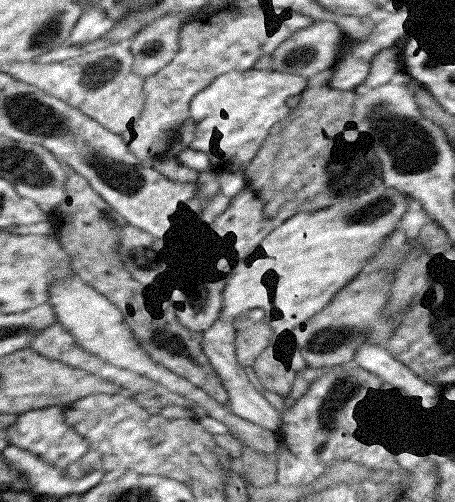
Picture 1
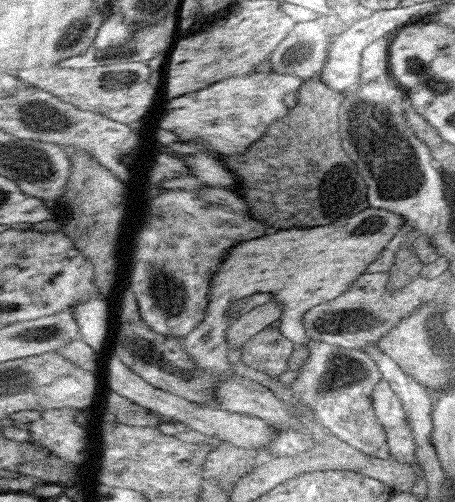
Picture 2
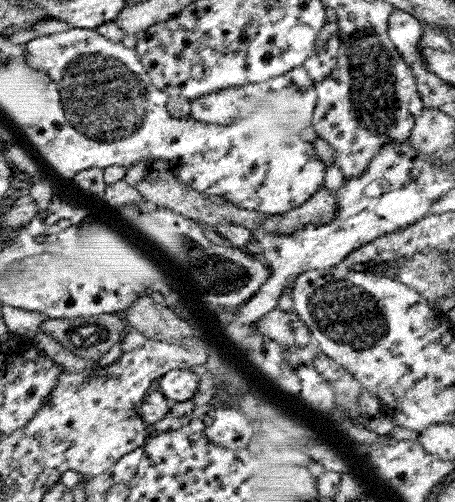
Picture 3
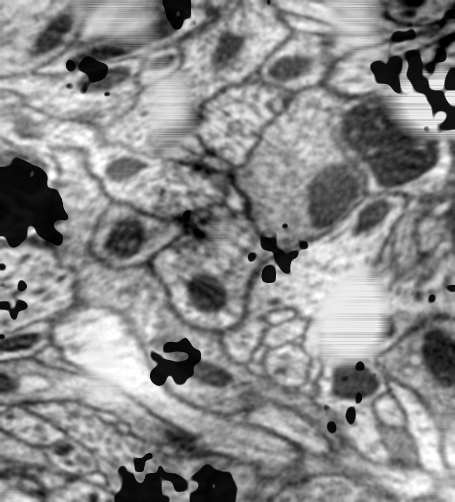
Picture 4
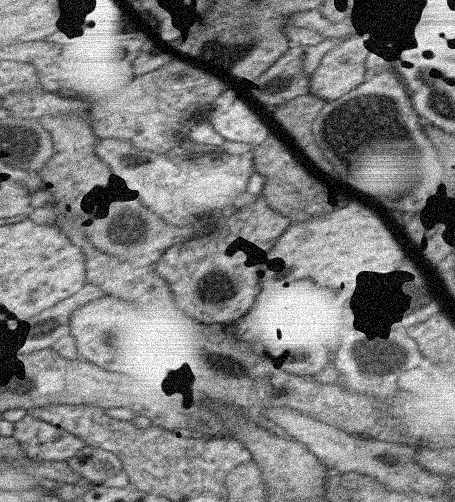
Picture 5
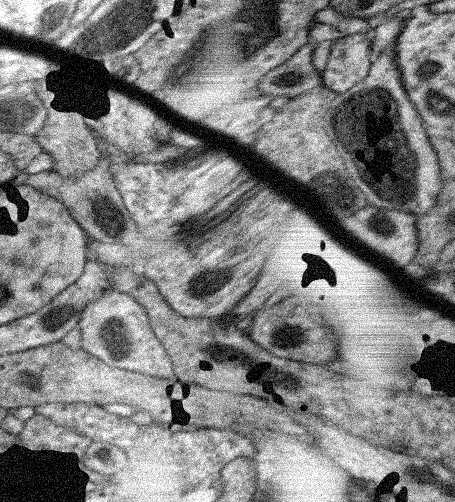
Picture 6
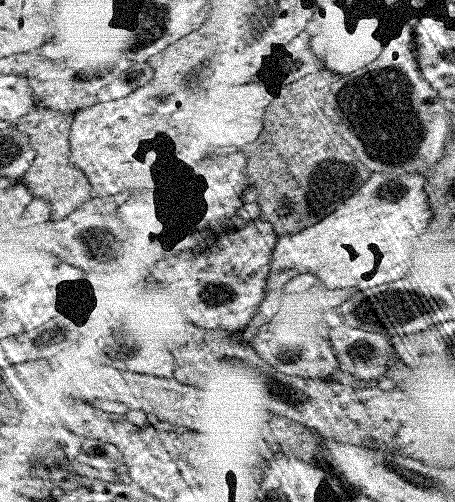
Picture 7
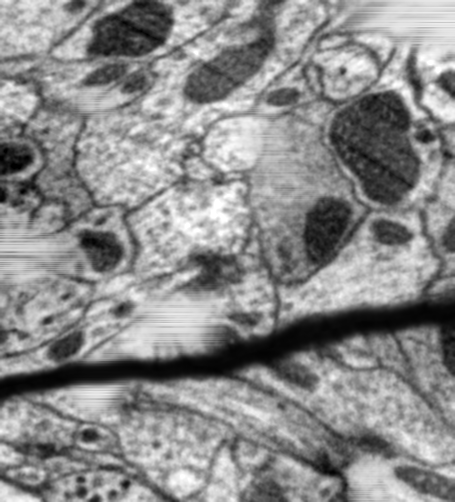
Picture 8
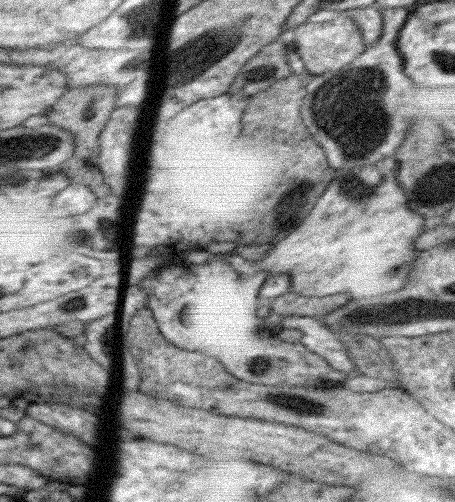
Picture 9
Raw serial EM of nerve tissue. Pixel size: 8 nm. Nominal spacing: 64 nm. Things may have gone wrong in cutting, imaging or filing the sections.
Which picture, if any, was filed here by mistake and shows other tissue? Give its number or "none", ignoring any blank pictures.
3

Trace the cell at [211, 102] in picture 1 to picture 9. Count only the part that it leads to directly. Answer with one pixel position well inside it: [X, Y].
[205, 131]

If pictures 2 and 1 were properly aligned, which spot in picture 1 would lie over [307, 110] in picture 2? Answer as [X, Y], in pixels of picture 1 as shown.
[308, 105]

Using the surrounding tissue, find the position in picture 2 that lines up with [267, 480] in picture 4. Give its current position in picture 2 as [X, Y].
[262, 474]

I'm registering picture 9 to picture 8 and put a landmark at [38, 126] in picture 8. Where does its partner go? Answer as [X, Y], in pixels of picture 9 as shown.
[62, 118]

